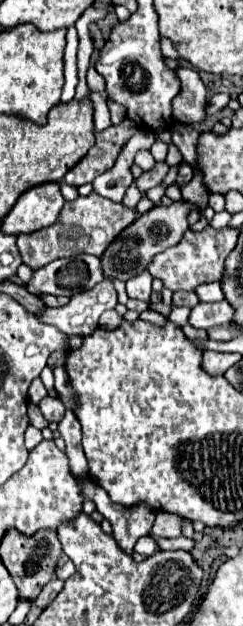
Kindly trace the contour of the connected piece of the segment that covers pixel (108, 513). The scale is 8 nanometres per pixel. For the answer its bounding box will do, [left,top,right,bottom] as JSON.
[79,475,155,555]

